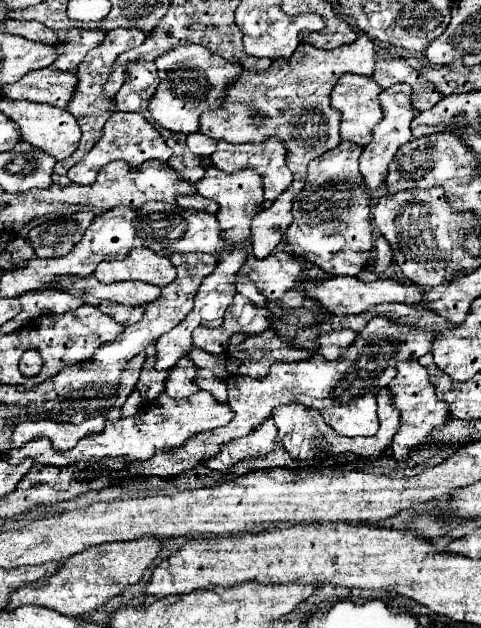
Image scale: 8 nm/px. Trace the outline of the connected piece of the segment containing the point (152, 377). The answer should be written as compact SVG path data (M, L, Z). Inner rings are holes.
M155 343L148 345L145 349L146 361L141 370L139 383L137 383L137 391L141 393L141 397L145 401L153 401L163 393L163 383L167 379L165 371L157 371L154 367L156 357Z

